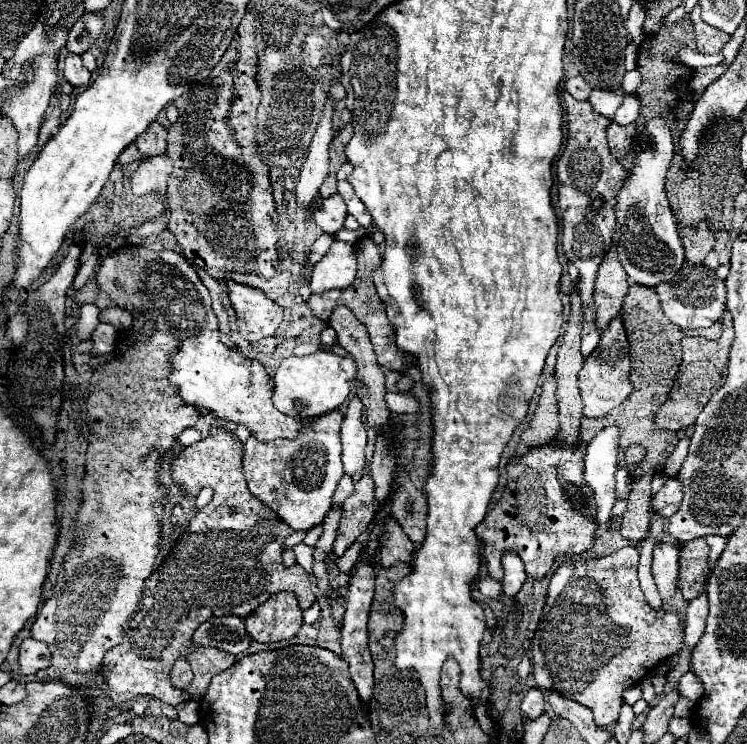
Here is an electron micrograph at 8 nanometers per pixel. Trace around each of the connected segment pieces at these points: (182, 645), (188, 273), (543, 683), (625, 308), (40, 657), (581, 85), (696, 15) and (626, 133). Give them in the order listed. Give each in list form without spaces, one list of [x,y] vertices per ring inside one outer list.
[[[211,426],[207,438],[183,448],[173,458],[171,476],[187,496],[197,496],[203,486],[211,486],[215,490],[215,494],[213,494],[211,504],[197,510],[197,514],[191,518],[187,530],[181,534],[181,538],[171,548],[169,556],[147,578],[145,588],[143,588],[143,606],[129,624],[131,632],[125,634],[125,638],[119,646],[111,648],[105,654],[107,666],[103,670],[103,676],[105,676],[107,688],[109,688],[109,696],[115,704],[131,700],[137,694],[151,694],[167,704],[181,704],[185,700],[183,692],[175,690],[169,682],[169,670],[171,670],[173,662],[177,660],[177,656],[185,656],[189,660],[193,674],[195,674],[189,692],[191,692],[191,700],[199,700],[205,694],[211,678],[217,676],[219,672],[227,670],[237,660],[235,656],[231,656],[227,652],[215,652],[213,648],[205,648],[205,646],[199,646],[193,650],[189,648],[191,634],[195,632],[195,628],[201,622],[209,620],[209,616],[235,614],[239,618],[245,618],[259,604],[263,604],[269,596],[273,596],[281,590],[295,592],[299,606],[303,610],[307,610],[315,602],[315,594],[313,594],[307,572],[299,564],[285,568],[283,560],[281,560],[284,541],[293,532],[293,529],[279,516],[275,516],[275,512],[271,512],[271,508],[267,508],[267,504],[263,504],[261,500],[255,500],[255,496],[251,496],[251,492],[243,480],[243,474],[241,474],[241,458],[243,458],[243,442],[237,438],[237,434],[233,434],[231,430],[225,430],[221,426]]]
[[[157,242],[117,248],[99,264],[99,290],[105,292],[115,306],[129,310],[133,316],[147,316],[153,322],[153,330],[171,332],[181,340],[169,360],[169,380],[187,404],[209,408],[225,420],[243,422],[259,440],[295,438],[297,430],[307,422],[283,416],[273,406],[273,388],[263,364],[241,352],[227,350],[219,342],[219,332],[213,328],[219,320],[211,310],[211,296],[183,254],[165,250],[165,246]]]
[[[625,546],[615,554],[595,560],[583,562],[583,558],[577,558],[573,562],[563,562],[551,578],[547,602],[531,640],[533,676],[537,686],[591,708],[599,728],[609,728],[615,724],[623,704],[623,692],[637,686],[645,674],[653,672],[653,668],[669,654],[681,650],[683,642],[683,628],[677,614],[667,610],[655,612],[647,604],[639,586],[637,566],[639,552],[633,546]]]
[[[643,284],[629,286],[629,292],[621,306],[621,320],[625,324],[625,332],[627,332],[627,340],[629,340],[631,382],[635,386],[635,392],[623,402],[623,406],[611,410],[605,418],[583,418],[581,420],[581,440],[591,442],[605,426],[609,426],[609,424],[619,426],[621,428],[619,456],[623,456],[623,452],[631,444],[643,444],[647,450],[647,456],[639,464],[629,466],[623,462],[623,458],[619,458],[619,468],[625,468],[631,474],[631,478],[637,480],[639,476],[645,476],[647,472],[651,472],[651,476],[661,474],[665,460],[669,458],[675,444],[679,442],[675,432],[657,430],[653,426],[653,418],[655,418],[659,404],[663,404],[663,400],[667,398],[667,394],[673,386],[675,374],[681,366],[681,356],[683,356],[681,340],[687,336],[693,336],[693,330],[683,330],[677,324],[673,324],[671,320],[667,320],[667,316],[663,314],[663,310],[659,306],[657,292],[653,288],[643,288]]]
[[[25,638],[19,646],[19,666],[23,674],[35,674],[37,670],[51,666],[51,652],[47,644],[33,638]]]
[[[575,76],[575,78],[565,80],[565,90],[567,90],[575,100],[587,100],[589,94],[591,94],[589,84],[587,84],[581,76]]]
[[[695,6],[693,12],[691,12],[691,26],[693,26],[693,32],[695,32],[697,50],[699,50],[701,54],[721,54],[723,46],[731,40],[729,34],[719,32],[719,30],[711,28],[709,24],[705,24],[705,22],[701,20],[701,10],[699,10],[699,6]]]
[[[611,122],[611,126],[607,128],[607,138],[609,138],[611,154],[613,154],[615,158],[625,156],[625,152],[631,148],[631,142],[633,142],[635,132],[637,132],[637,124],[619,126],[616,122]]]

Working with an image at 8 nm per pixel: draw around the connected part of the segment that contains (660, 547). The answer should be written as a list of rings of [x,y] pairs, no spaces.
[[[659,542],[653,550],[653,578],[663,602],[669,602],[679,588],[679,546]]]

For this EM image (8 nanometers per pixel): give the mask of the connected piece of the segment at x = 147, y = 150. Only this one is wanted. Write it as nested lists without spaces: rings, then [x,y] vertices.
[[[159,122],[151,124],[151,128],[147,128],[147,132],[143,132],[135,140],[139,154],[145,158],[163,156],[165,154],[165,136],[167,136],[167,130]]]

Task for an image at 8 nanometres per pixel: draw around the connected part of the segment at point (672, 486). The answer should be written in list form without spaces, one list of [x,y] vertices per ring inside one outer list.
[[[669,478],[665,482],[665,486],[657,494],[653,494],[651,512],[657,510],[665,518],[669,518],[671,514],[675,514],[679,510],[681,500],[683,500],[683,482],[679,478]]]

